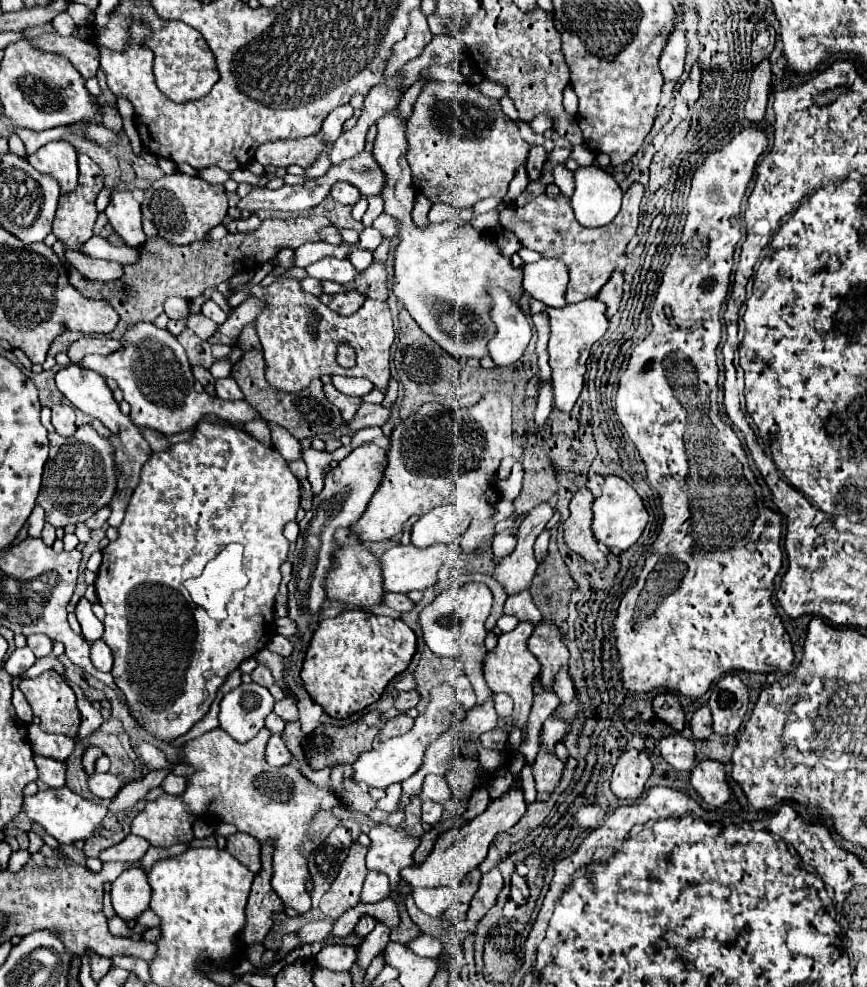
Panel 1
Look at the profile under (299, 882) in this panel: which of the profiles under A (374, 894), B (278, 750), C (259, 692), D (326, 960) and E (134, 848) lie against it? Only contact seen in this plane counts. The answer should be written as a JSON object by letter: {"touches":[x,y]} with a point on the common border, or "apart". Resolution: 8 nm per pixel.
{"A":"apart","B":{"touches":[268,761]},"C":{"touches":[233,737]},"D":"apart","E":{"touches":[141,837]}}

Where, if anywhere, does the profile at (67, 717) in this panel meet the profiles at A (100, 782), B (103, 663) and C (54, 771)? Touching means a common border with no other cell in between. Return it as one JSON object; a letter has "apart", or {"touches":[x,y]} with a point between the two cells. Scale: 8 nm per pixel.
{"A":"apart","B":"apart","C":"apart"}

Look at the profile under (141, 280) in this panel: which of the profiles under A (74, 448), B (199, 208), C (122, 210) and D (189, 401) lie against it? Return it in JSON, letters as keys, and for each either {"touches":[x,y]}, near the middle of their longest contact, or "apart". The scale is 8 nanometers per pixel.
{"A":"apart","B":{"touches":[178,245]},"C":{"touches":[140,243]},"D":{"touches":[134,325]}}

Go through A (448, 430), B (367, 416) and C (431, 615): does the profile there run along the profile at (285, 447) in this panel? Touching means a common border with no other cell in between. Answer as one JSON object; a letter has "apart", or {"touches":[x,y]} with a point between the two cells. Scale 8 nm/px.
{"A":"apart","B":"apart","C":"apart"}

